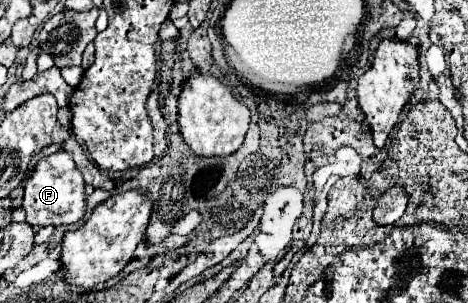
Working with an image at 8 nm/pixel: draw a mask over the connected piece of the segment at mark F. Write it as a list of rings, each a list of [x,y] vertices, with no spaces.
[[[57,151],[49,157],[39,159],[29,183],[25,185],[23,195],[23,209],[27,213],[27,223],[33,227],[59,227],[59,225],[71,225],[79,221],[85,215],[85,195],[83,195],[83,175],[75,167],[75,161],[65,151]]]

